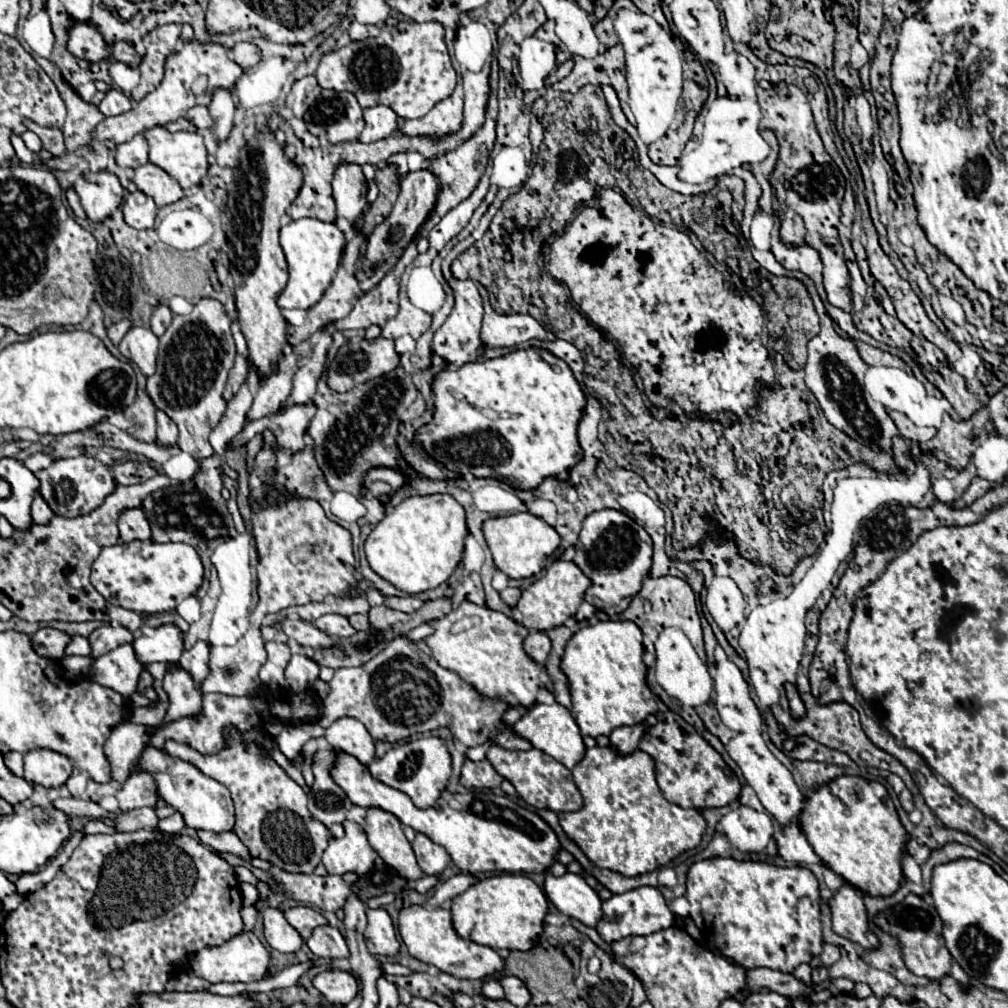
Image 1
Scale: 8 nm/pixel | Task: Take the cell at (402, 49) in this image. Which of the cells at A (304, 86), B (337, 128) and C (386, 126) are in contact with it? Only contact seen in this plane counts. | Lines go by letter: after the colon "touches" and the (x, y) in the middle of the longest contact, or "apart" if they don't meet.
A: touches (317, 82)
B: touches (346, 91)
C: touches (382, 105)

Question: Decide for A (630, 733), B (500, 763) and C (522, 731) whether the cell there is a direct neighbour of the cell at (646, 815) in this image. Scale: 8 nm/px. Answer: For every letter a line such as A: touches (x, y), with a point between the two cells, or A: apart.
A: touches (622, 754)
B: touches (580, 795)
C: touches (580, 760)

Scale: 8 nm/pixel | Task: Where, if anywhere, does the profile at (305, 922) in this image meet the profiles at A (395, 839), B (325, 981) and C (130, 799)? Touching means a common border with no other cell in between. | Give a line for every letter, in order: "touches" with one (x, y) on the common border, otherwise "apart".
A: apart
B: apart
C: apart

